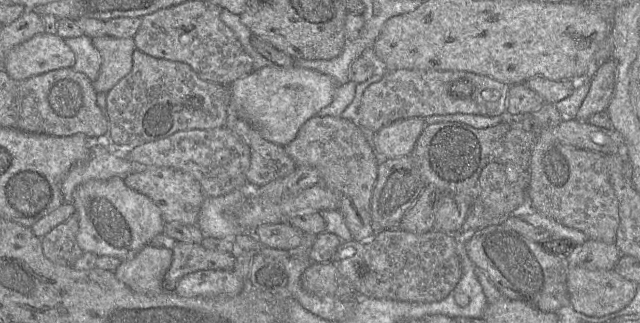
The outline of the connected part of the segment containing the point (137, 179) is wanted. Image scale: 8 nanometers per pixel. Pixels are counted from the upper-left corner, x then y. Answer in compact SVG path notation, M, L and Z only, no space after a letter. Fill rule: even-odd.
M137 166L137 171L126 176L124 182L130 189L149 197L160 209L165 223L197 225L206 196L200 183L192 175L166 167Z

